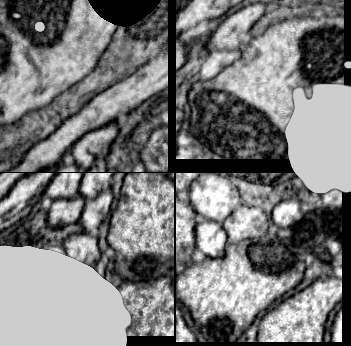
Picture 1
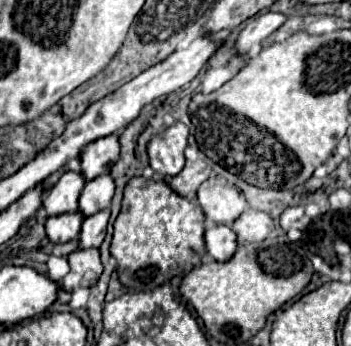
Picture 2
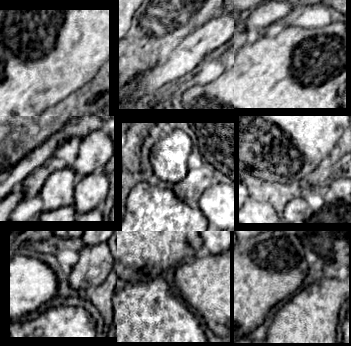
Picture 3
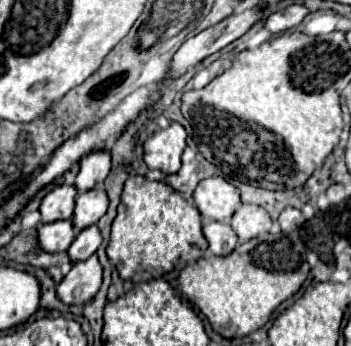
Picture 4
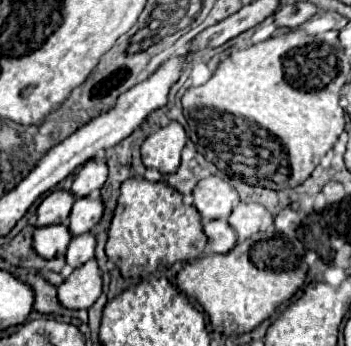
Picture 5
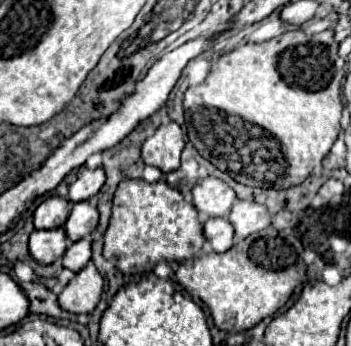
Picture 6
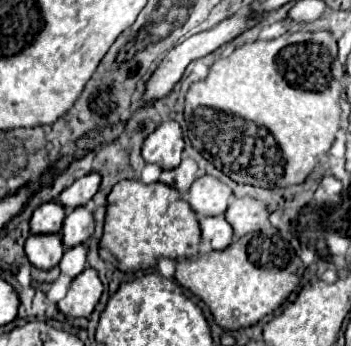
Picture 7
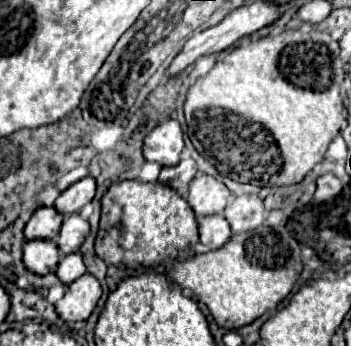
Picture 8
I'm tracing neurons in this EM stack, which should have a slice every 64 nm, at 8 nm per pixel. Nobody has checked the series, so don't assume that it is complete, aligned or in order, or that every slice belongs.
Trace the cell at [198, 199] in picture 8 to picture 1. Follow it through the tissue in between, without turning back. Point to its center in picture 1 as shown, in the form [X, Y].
[213, 197]

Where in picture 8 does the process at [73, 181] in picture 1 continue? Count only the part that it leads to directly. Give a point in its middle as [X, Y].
[46, 224]

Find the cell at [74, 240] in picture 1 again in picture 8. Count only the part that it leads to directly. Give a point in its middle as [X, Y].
[83, 296]

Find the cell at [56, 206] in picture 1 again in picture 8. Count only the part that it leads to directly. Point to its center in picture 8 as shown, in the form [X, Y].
[41, 257]

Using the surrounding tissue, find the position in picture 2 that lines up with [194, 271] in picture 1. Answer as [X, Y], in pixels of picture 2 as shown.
[204, 276]

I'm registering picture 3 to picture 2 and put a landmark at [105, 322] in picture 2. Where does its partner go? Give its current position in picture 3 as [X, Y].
[114, 313]

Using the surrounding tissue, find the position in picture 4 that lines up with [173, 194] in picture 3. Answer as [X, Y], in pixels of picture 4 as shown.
[169, 187]

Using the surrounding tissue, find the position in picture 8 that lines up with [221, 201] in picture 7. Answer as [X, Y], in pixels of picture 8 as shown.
[221, 201]

